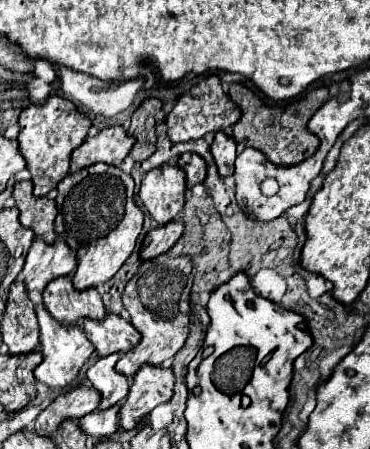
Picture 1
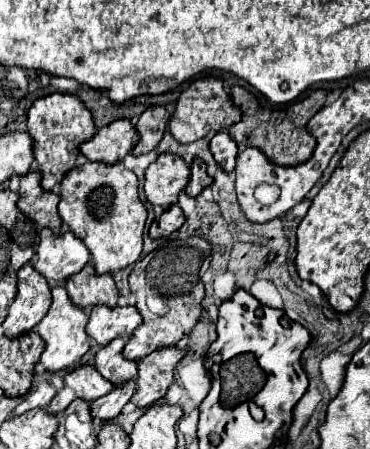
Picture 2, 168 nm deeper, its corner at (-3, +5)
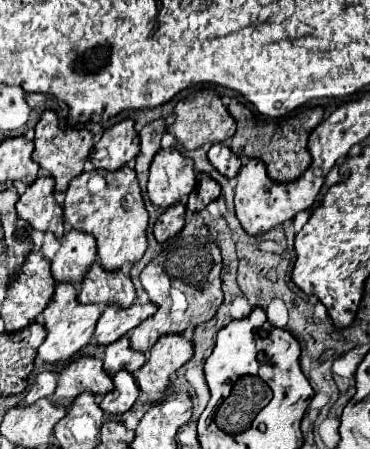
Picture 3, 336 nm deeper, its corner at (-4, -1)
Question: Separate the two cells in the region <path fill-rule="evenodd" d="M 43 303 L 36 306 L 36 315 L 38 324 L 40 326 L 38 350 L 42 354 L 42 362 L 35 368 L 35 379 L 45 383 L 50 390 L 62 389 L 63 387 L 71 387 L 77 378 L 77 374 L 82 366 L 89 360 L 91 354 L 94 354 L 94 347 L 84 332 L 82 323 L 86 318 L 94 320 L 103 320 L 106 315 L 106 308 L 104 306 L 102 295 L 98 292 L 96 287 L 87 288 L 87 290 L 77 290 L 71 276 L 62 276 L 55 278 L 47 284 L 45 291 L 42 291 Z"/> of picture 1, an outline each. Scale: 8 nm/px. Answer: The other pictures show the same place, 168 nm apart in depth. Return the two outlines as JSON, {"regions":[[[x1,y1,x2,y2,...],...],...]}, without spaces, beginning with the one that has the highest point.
{"regions":[[[71,276,51,280,42,294,42,304,47,307,49,314,65,325,82,325,86,318,105,318,106,308,96,287,77,290]],[[40,303,36,306,36,315,40,326,38,350,42,354,42,362,35,368,35,379,45,383,50,390,71,387,77,378,82,366,94,354,94,347,84,332,82,325,65,325,55,320,47,311,47,307]]]}

